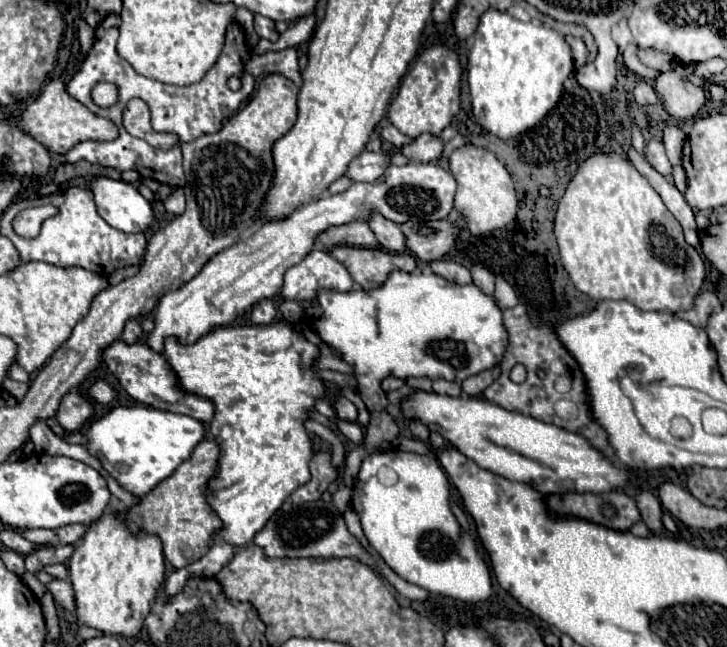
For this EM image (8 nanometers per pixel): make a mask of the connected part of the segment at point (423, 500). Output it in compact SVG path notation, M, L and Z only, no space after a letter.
M401 449L367 455L361 463L361 471L353 489L353 507L361 517L363 533L369 545L399 577L431 591L433 595L443 595L445 599L463 603L485 601L491 595L489 569L483 557L477 553L473 539L461 531L457 519L449 509L449 481L435 459Z

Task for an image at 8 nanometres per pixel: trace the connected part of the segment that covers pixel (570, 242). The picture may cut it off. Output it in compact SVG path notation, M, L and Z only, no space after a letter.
M595 151L577 167L559 199L555 237L563 267L573 285L593 301L625 299L643 311L683 311L693 305L693 299L703 285L703 259L685 243L679 221L663 205L659 193L647 183L647 177L635 169L627 155L615 151Z

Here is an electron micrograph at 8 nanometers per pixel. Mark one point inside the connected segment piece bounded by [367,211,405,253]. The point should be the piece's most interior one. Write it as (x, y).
(387, 233)

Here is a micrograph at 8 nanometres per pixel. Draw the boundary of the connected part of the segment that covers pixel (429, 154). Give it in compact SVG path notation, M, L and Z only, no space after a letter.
M423 133L423 135L415 137L413 143L401 145L399 151L401 151L409 161L421 161L421 163L427 163L427 161L437 161L437 159L441 157L443 143L439 141L439 137Z

